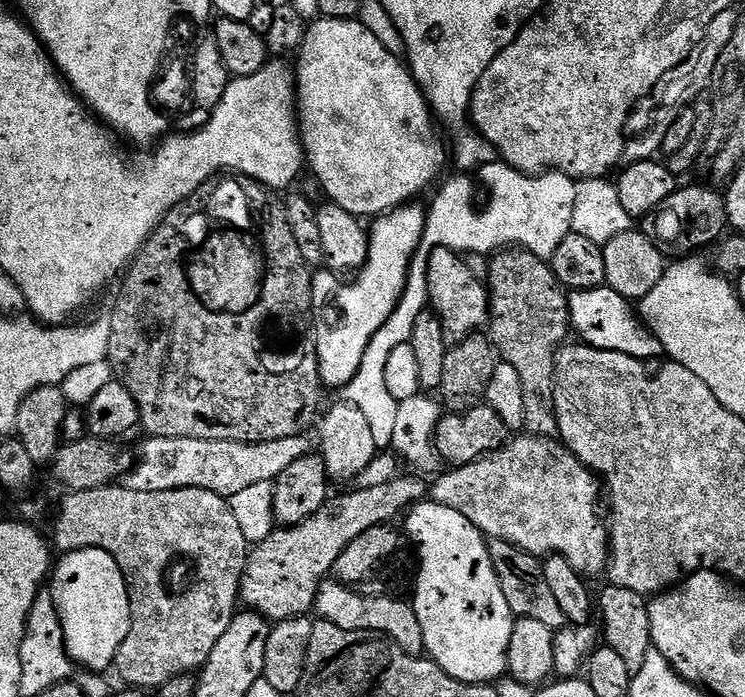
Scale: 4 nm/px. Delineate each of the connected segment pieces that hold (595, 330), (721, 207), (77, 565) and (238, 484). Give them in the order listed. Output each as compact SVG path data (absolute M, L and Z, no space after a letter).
M609 289L572 292L568 299L569 323L582 335L581 341L591 348L606 349L608 352L626 354L635 360L651 362L664 356L664 347L658 338L648 331L639 315L624 296Z
M692 184L689 188L680 186L674 195L656 208L654 215L643 217L642 228L651 235L654 243L666 246L669 257L687 258L699 253L699 248L707 244L715 245L725 235L728 228L726 202L723 195L712 188L703 188L700 184Z
M82 546L73 552L65 552L55 561L50 572L50 585L52 592L50 599L60 615L62 630L64 631L64 645L68 651L68 657L72 659L73 665L87 670L89 673L104 674L108 668L111 669L116 663L118 646L130 634L132 625L132 611L130 610L130 594L126 586L126 578L122 578L122 570L118 570L118 562L106 554L106 550Z
M307 435L278 438L274 442L239 444L229 440L199 440L198 438L170 438L153 436L145 439L140 457L134 460L126 476L130 490L161 492L175 488L210 490L225 498L242 494L258 483L275 482L298 458L309 455Z

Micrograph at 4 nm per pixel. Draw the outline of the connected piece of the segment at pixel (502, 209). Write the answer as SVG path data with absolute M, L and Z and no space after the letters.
M493 162L479 169L480 184L484 187L484 201L476 201L476 184L471 180L471 175L460 174L457 180L448 180L444 185L439 185L440 193L432 200L432 205L427 205L428 220L424 224L424 236L420 239L420 248L412 257L412 268L408 271L408 289L400 299L400 304L394 314L378 330L378 334L366 346L366 354L362 354L362 366L358 366L358 374L354 374L352 381L346 385L347 403L353 404L370 422L370 431L374 433L374 442L377 449L384 450L391 445L393 429L397 419L398 401L392 397L390 390L386 390L386 362L390 354L398 346L409 343L414 330L414 322L418 322L418 314L422 314L430 304L428 298L428 255L435 248L449 248L451 252L467 254L489 255L501 250L511 250L515 247L533 252L539 260L551 261L554 250L562 246L562 238L566 238L572 231L574 218L574 198L577 181L571 176L561 172L546 171L539 174L520 172L503 162Z

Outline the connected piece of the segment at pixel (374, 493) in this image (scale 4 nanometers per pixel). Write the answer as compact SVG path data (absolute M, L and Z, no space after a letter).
M416 474L412 476L397 475L390 482L382 482L382 486L370 486L369 488L353 487L353 492L345 496L329 495L328 501L306 522L281 527L272 531L269 536L259 544L255 545L248 553L248 565L242 578L240 587L240 598L245 609L258 612L269 622L289 620L295 616L308 616L315 609L316 595L324 584L324 581L333 575L338 558L342 558L342 550L358 538L358 534L366 534L379 524L391 525L395 516L403 517L413 506L421 503L429 495L430 488L427 483L423 484L421 477Z

